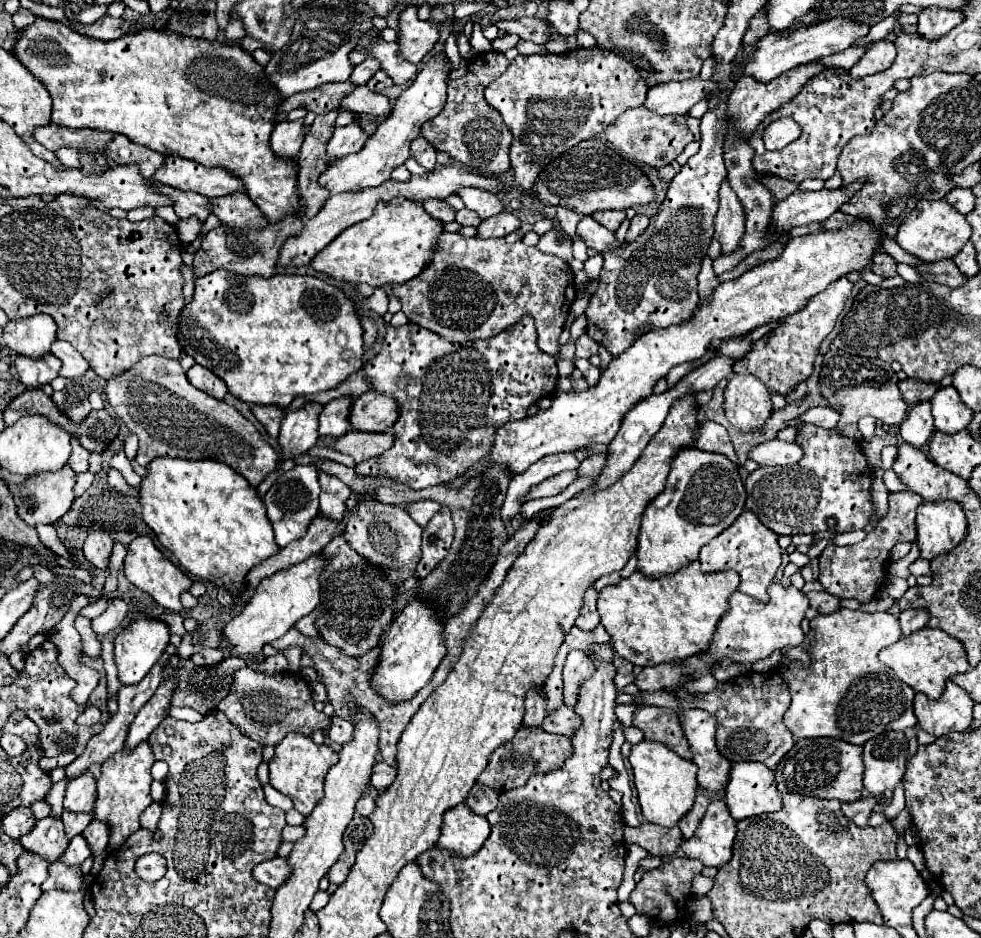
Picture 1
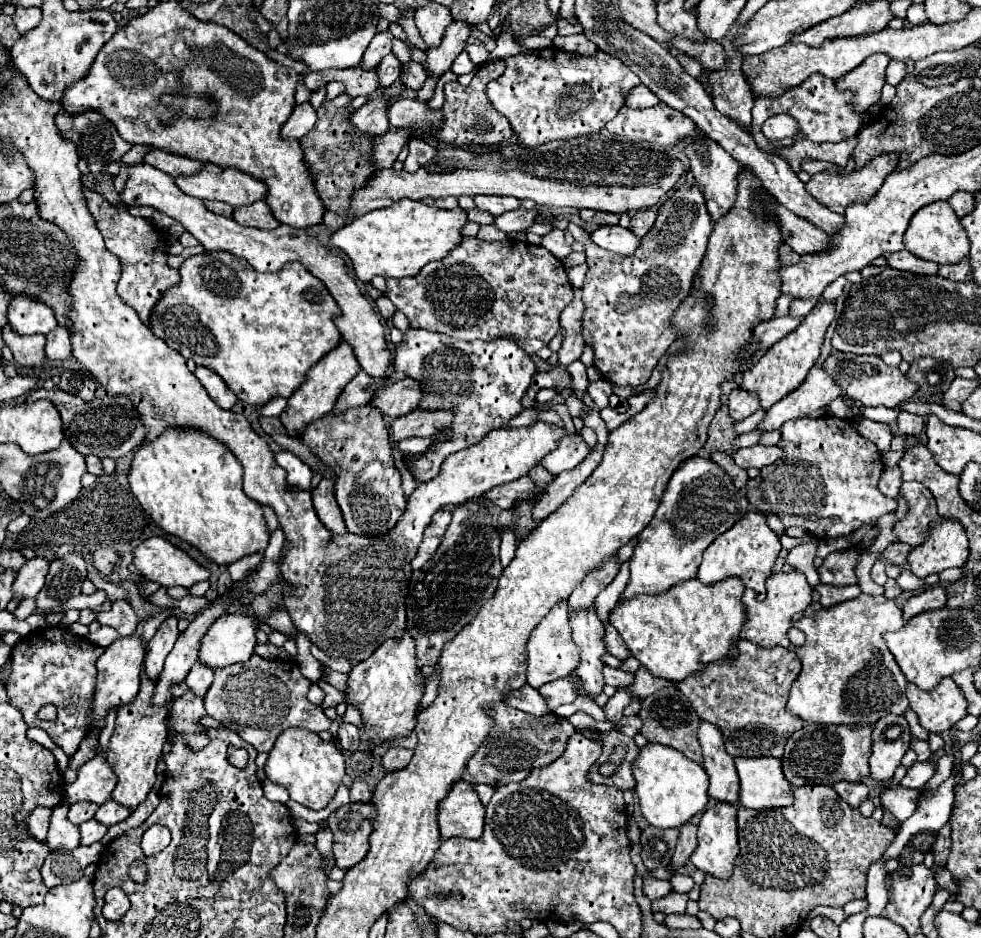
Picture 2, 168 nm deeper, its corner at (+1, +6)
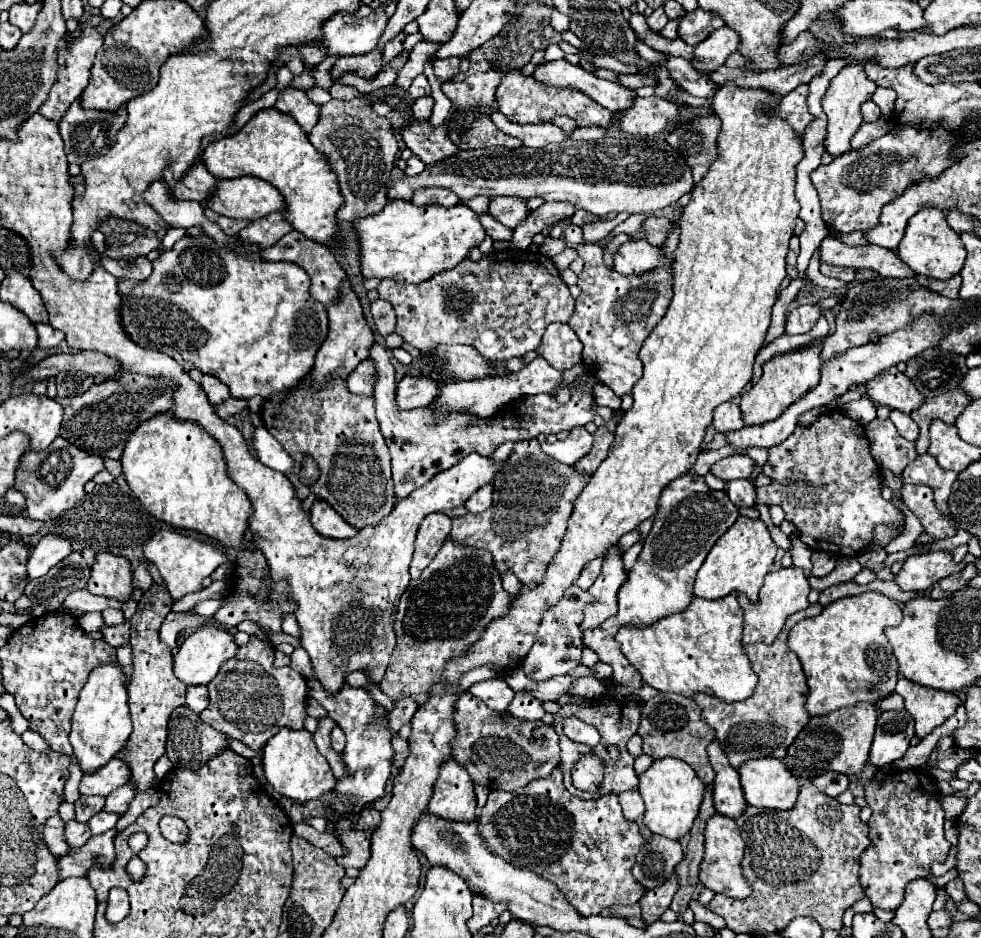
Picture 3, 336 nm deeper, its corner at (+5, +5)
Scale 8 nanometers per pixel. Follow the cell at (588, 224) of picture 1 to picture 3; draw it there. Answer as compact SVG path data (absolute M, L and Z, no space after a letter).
M647 241L623 243L615 253L615 271L621 275L643 275L665 263L665 255L659 247L649 245Z

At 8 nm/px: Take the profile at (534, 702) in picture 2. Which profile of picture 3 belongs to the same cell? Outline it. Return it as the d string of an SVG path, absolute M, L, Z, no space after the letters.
M501 679L475 683L469 687L469 693L475 695L477 699L481 699L487 707L491 707L495 711L505 711L507 703L511 703L511 699L515 695L511 689L507 689L507 683Z

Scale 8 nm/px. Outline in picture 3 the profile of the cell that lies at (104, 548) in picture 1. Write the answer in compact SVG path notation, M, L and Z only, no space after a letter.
M105 551L97 553L91 565L87 589L93 595L103 595L125 603L133 593L133 569L129 559Z

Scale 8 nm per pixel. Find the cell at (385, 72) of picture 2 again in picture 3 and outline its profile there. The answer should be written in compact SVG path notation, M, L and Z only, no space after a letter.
M401 31L397 37L393 37L391 41L387 41L387 45L385 45L385 49L383 49L383 65L385 63L389 63L391 59L395 59L401 51L403 51L403 41L405 41L405 33Z

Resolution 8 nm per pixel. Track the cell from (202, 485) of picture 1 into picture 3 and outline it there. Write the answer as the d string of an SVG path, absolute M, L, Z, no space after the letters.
M157 413L131 433L121 465L131 491L159 521L195 529L225 547L241 545L251 503L227 475L219 445L197 423L179 421L173 413Z

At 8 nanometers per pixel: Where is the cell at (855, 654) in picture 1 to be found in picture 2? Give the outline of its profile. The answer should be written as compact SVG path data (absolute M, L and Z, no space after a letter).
M867 594L857 596L855 600L841 602L839 606L833 608L823 608L809 618L803 616L799 622L795 622L795 626L803 630L807 636L805 644L797 650L803 668L791 688L787 710L809 724L845 724L845 726L873 726L879 718L891 712L903 716L909 710L909 702L905 696L907 680L899 670L897 662L893 660L893 654L887 650L883 642L885 630L901 630L903 624L905 622L901 618L901 608L893 600L887 600L885 596L867 596Z

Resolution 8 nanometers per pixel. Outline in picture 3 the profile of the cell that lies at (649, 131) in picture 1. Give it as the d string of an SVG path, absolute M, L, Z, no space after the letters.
M647 97L637 99L617 121L617 125L629 135L645 139L661 133L675 119L677 119L675 103L663 97Z

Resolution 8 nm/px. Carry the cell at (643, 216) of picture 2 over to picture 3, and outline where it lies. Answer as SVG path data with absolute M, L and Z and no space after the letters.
M649 217L643 227L647 227L647 241L655 247L663 247L663 243L667 241L669 231L673 229L673 221L667 217Z

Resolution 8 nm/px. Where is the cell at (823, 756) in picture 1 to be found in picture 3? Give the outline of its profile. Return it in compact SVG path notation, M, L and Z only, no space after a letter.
M859 703L859 705L843 707L827 715L815 715L797 735L783 763L799 779L811 779L827 771L835 771L843 775L857 775L869 759L869 747L875 735L877 717L879 717L879 707L871 703Z

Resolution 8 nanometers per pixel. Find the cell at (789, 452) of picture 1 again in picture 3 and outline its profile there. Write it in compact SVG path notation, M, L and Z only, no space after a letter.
M731 455L711 465L711 473L725 483L733 479L749 479L751 471L753 471L753 461L747 455Z

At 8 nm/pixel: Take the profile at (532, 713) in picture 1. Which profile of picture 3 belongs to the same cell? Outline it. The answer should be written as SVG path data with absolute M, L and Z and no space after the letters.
M571 585L565 591L565 595L561 597L561 601L551 605L543 613L543 619L541 619L541 625L539 625L539 631L537 631L537 639L535 639L531 651L527 653L527 657L523 659L523 669L531 679L545 681L545 679L551 679L551 677L557 677L557 675L565 675L579 665L581 651L583 651L583 643L581 643L583 609L593 601L595 599L589 595L589 591L583 591L577 585Z

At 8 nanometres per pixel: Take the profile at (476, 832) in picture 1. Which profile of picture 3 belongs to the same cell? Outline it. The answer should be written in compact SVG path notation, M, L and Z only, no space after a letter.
M447 759L439 767L439 777L433 785L433 797L429 801L429 811L433 815L455 819L455 821L471 821L475 819L477 799L473 793L473 781L459 761Z

